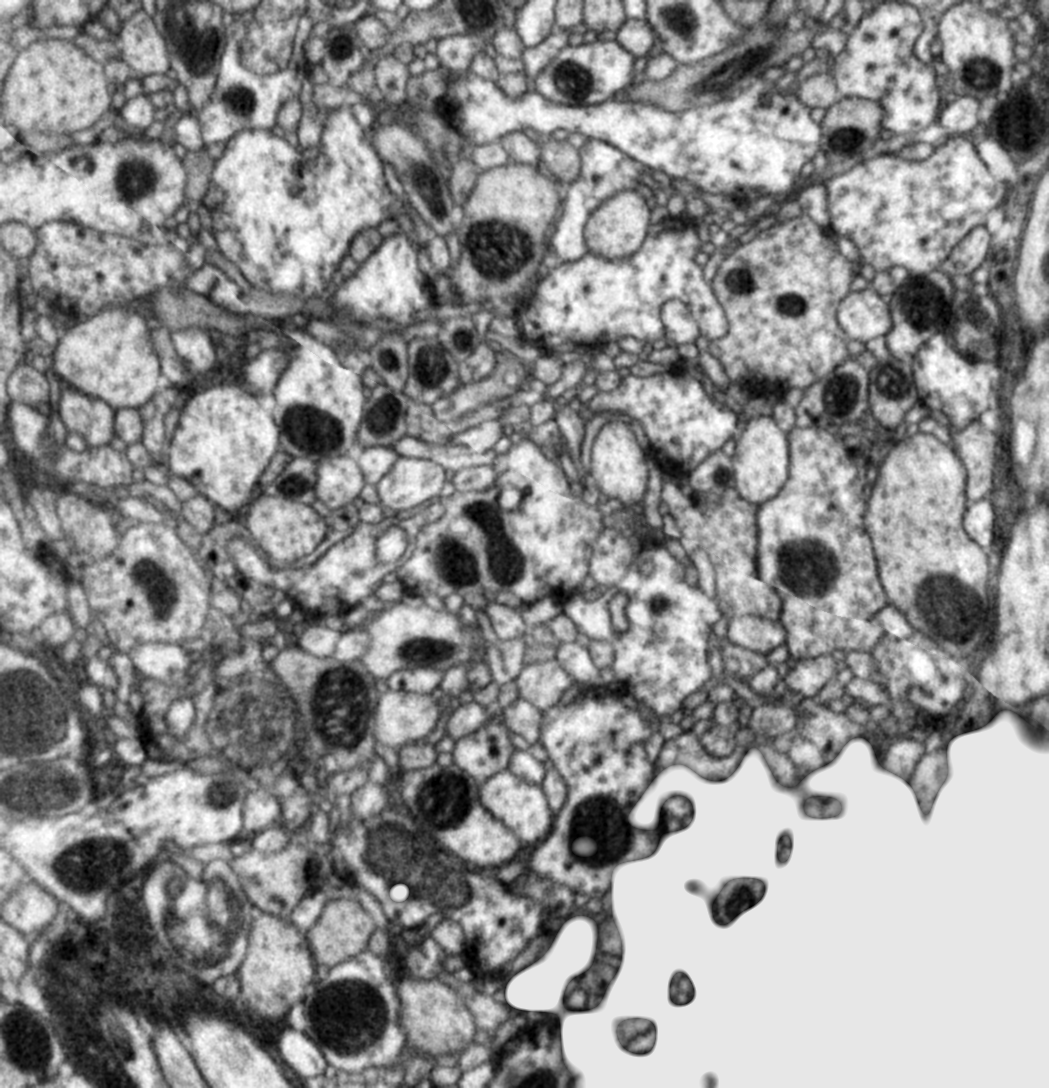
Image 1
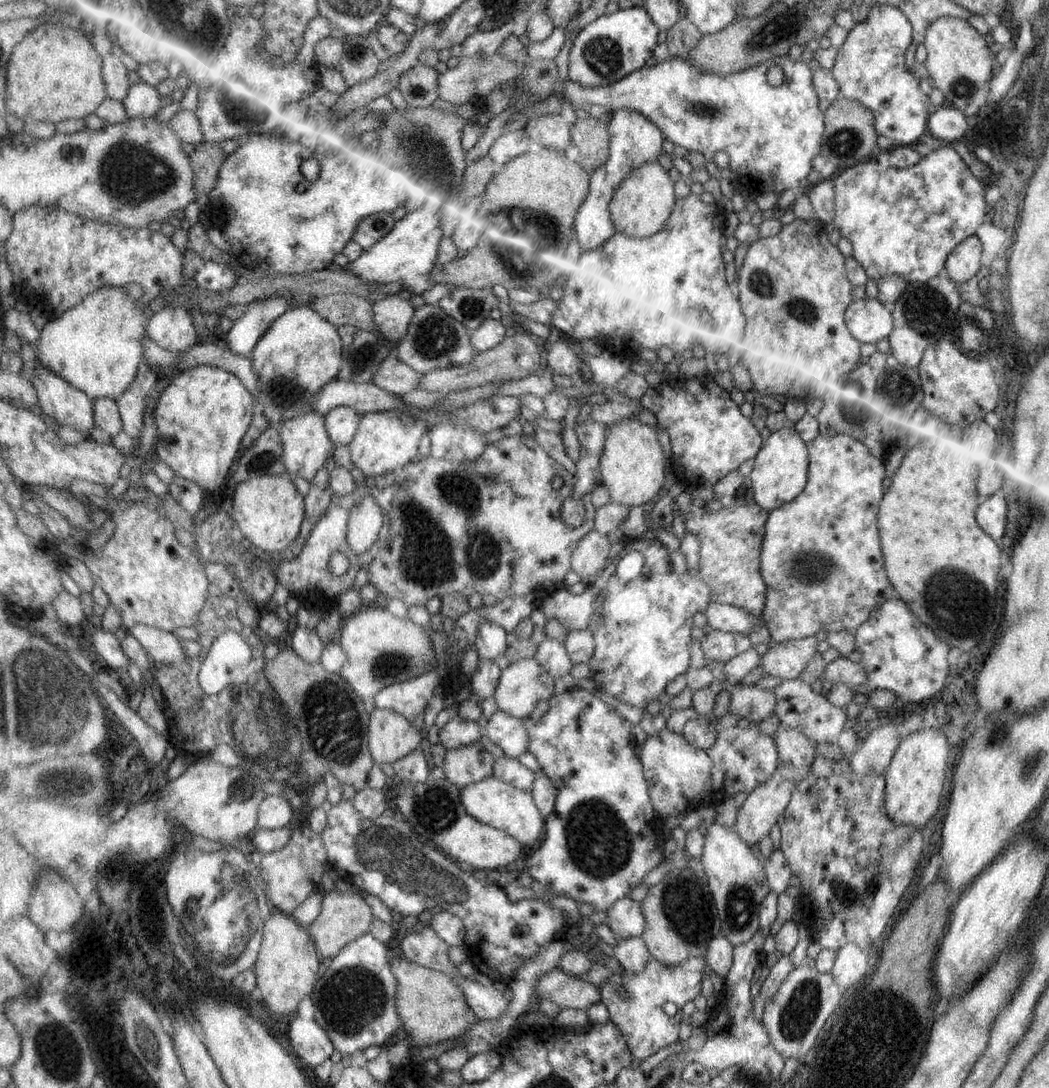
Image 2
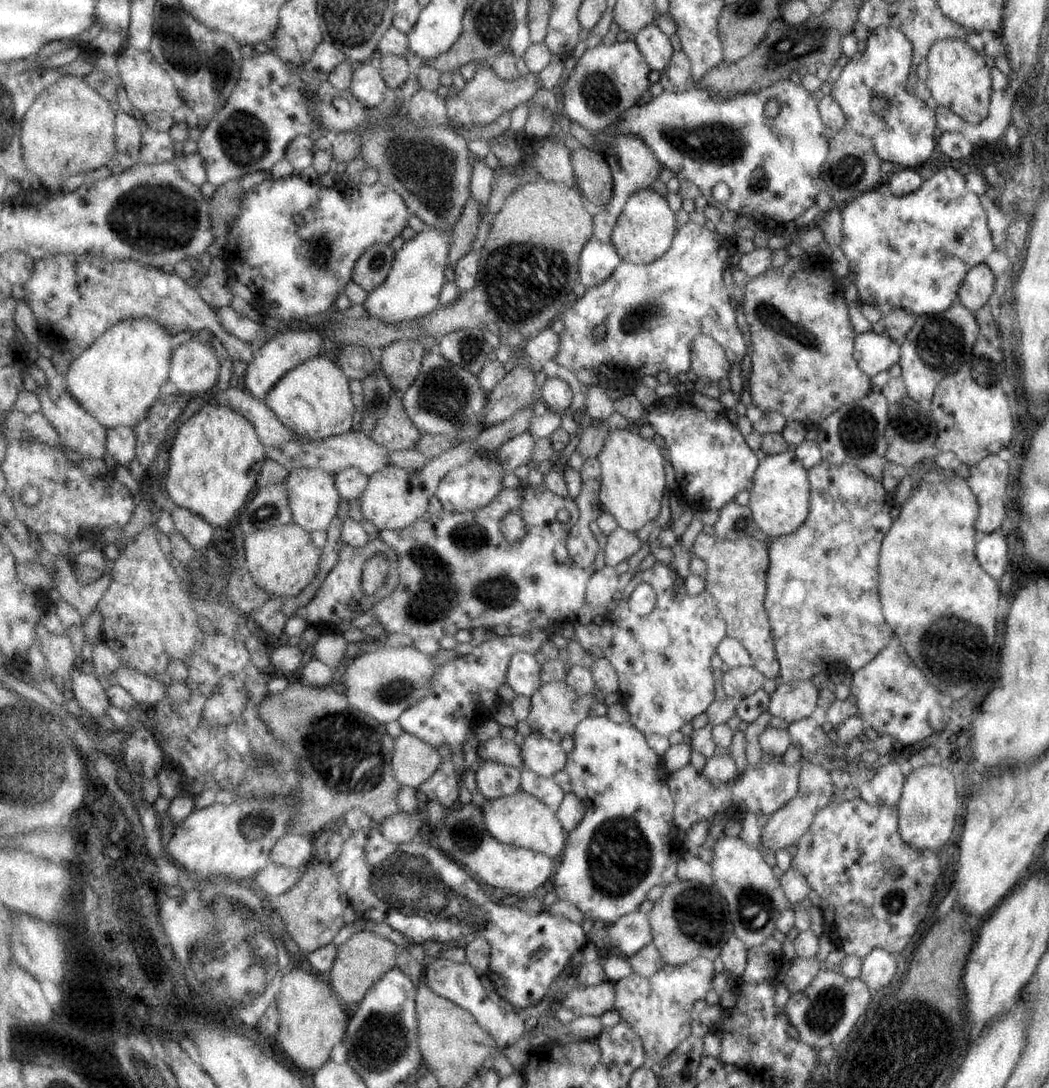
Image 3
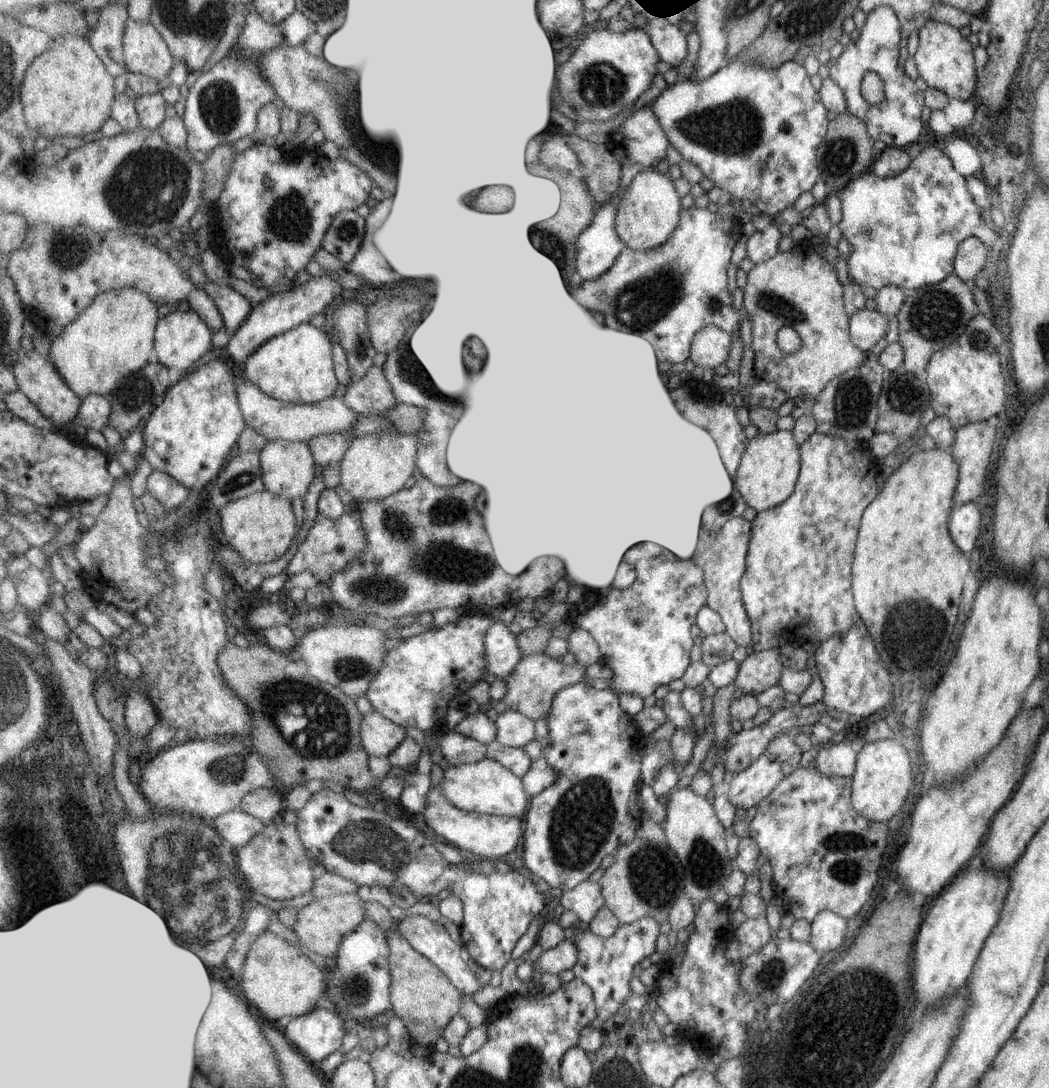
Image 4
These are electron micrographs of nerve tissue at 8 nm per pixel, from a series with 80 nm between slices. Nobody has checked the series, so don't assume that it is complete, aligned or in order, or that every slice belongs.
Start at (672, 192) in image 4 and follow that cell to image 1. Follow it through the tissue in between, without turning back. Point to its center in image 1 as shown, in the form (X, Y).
(617, 232)

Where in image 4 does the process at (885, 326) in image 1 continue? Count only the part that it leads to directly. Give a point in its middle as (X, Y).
(867, 327)

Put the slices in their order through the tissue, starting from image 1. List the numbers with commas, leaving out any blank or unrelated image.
1, 2, 3, 4

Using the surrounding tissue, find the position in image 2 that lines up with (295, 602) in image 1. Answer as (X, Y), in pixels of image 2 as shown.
(286, 597)

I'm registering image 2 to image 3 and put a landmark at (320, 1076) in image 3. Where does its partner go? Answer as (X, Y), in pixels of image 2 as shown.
(295, 1028)

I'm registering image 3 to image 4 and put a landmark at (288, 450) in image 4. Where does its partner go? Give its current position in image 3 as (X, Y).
(306, 478)

